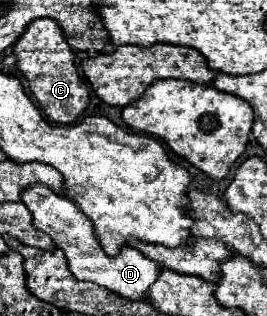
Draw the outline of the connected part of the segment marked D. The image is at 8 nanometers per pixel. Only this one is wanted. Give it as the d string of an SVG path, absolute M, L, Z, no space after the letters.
M36 184L26 188L22 194L22 202L32 212L36 228L46 232L54 240L54 244L64 250L68 258L68 268L78 280L94 282L128 300L148 300L148 290L160 276L162 266L144 258L144 254L140 254L136 248L130 248L130 246L124 246L116 258L110 258L108 254L104 254L100 242L94 238L94 226L90 218L82 214L82 210L78 210L78 206L70 198L54 194L48 186Z

